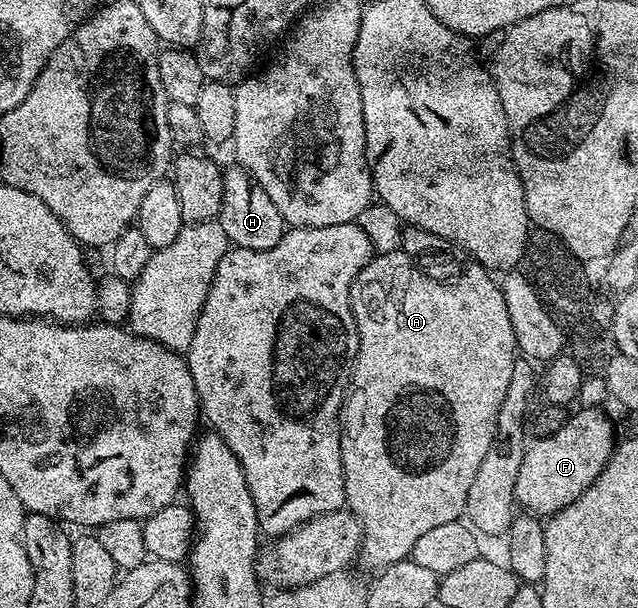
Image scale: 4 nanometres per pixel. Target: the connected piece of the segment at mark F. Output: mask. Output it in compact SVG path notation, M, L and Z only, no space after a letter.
M598 407L578 409L578 414L570 413L559 432L551 432L551 436L533 438L523 452L523 464L519 464L519 476L515 476L516 505L522 511L534 516L552 516L559 513L567 504L579 500L591 484L603 472L613 454L615 437L613 438L613 422L604 414L605 410Z

